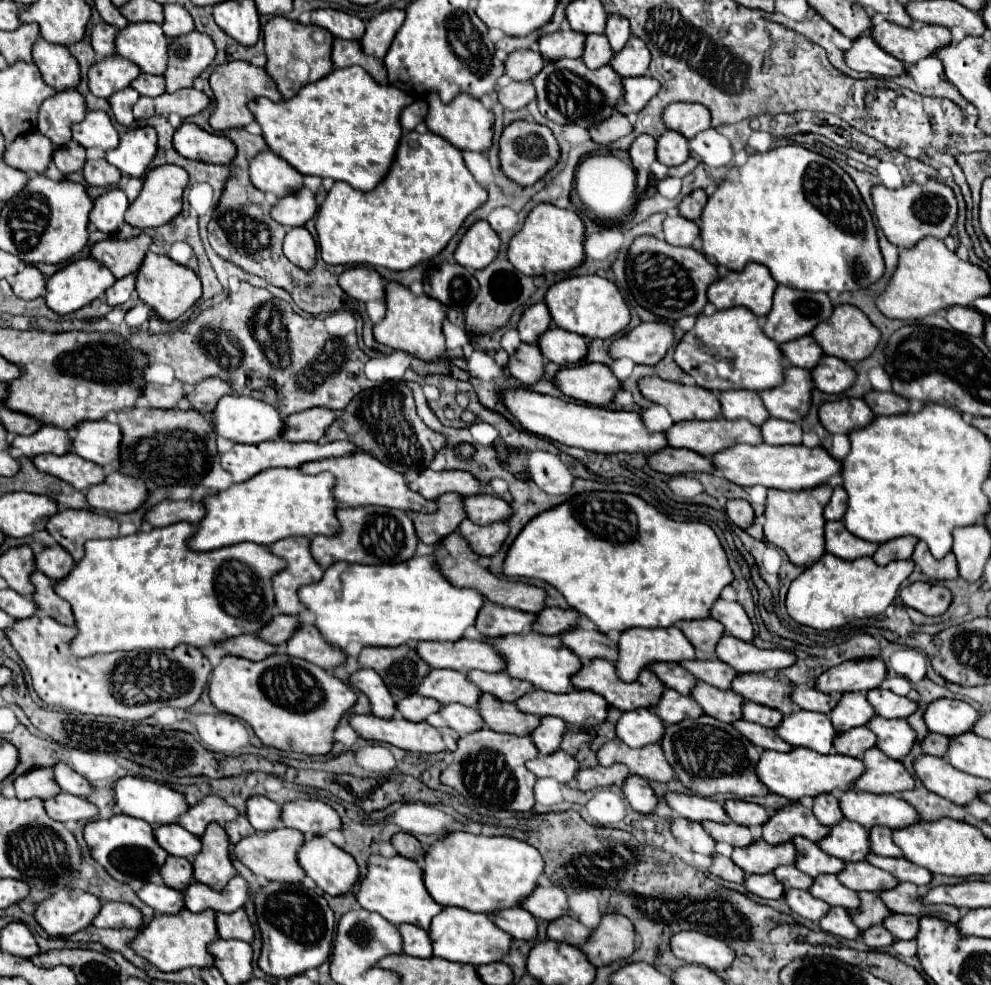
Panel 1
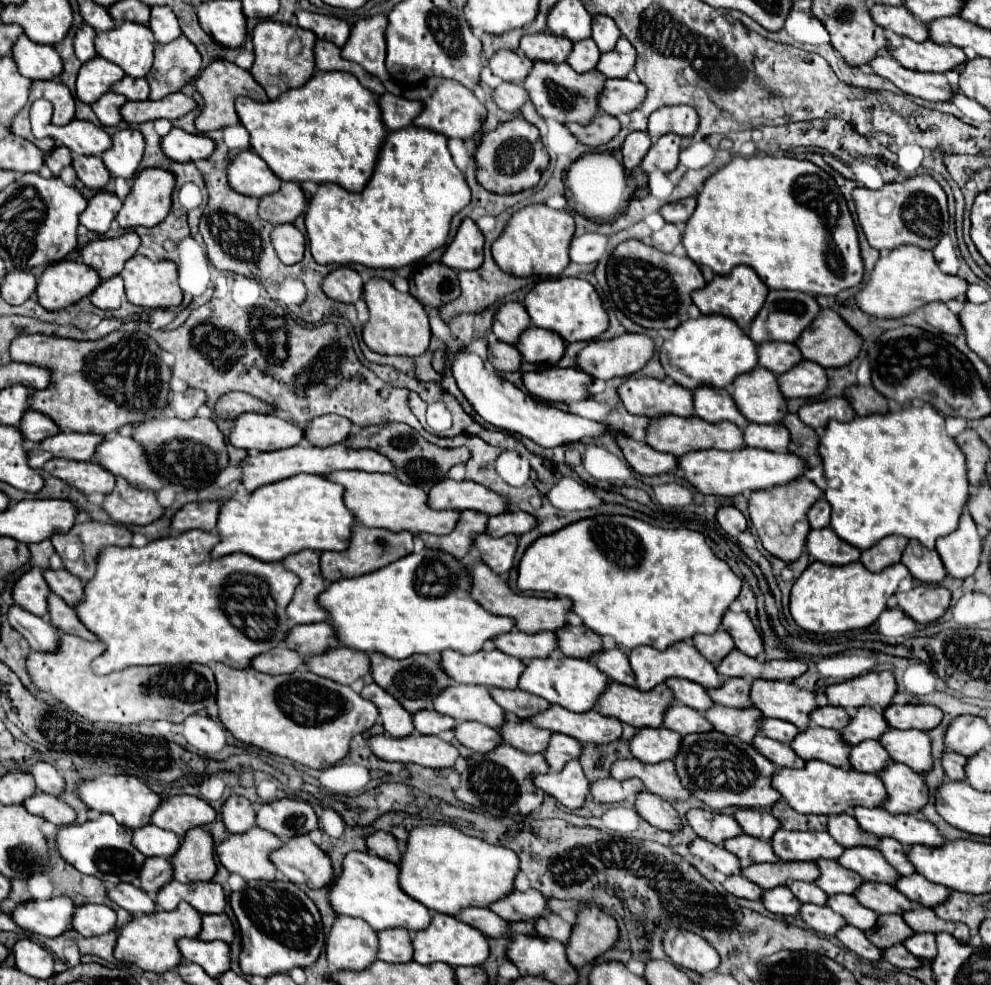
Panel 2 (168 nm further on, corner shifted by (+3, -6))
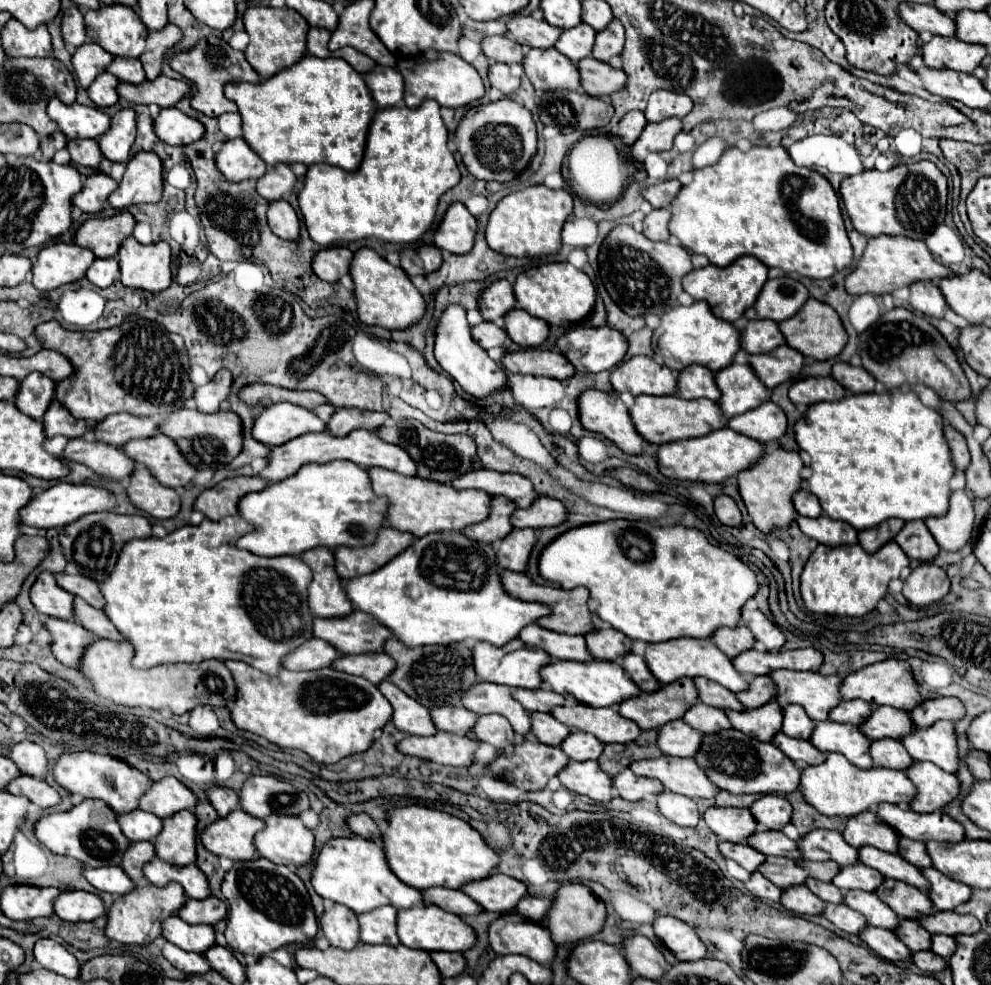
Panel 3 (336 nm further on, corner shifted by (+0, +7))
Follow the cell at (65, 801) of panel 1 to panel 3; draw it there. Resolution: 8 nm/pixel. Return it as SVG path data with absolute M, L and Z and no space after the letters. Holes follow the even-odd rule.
M19 775L17 779L13 779L13 783L9 783L7 791L13 795L25 795L27 799L31 799L31 803L35 803L43 809L51 809L61 803L61 795L57 793L57 789L53 789L43 779L35 779L29 775Z

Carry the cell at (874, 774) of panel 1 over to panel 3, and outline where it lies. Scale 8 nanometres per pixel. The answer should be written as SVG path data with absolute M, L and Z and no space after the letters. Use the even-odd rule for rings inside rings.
M913 761L905 775L917 785L917 795L909 801L909 809L917 813L941 811L959 793L957 777L929 761Z

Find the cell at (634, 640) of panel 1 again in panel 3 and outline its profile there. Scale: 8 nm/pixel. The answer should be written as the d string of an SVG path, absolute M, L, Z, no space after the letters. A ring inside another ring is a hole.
M683 637L683 639L663 641L663 643L647 643L645 661L659 683L671 683L679 677L691 677L691 679L707 677L707 679L731 689L733 693L739 693L741 689L745 689L745 685L749 685L749 681L733 669L731 659L725 657L725 653L721 653L721 649L717 649L717 645L711 639Z

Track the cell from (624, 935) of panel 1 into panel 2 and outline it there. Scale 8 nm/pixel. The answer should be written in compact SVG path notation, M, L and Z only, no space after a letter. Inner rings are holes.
M598 906L582 908L576 914L570 940L566 942L566 956L574 968L582 968L618 942L616 920Z

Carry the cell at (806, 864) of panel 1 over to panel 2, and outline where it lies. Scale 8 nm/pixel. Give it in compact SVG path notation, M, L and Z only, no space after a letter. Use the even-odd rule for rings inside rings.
M822 860L816 864L822 874L820 874L818 882L814 882L814 884L818 884L828 896L854 894L858 890L858 886L862 886L862 878L856 872L840 866L834 860Z

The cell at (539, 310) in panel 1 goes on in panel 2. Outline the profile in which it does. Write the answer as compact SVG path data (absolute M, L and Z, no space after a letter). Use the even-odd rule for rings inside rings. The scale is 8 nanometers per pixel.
M506 302L500 304L494 320L492 320L492 332L502 342L516 342L516 338L530 326L530 318L526 308L520 302Z

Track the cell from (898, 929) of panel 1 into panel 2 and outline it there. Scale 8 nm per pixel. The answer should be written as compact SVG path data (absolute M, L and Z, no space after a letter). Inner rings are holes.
M914 934L904 942L904 946L918 958L932 960L936 954L936 938L934 934Z

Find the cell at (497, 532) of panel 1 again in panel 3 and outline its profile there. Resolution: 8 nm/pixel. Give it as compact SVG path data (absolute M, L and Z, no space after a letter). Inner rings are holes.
M513 529L507 537L499 541L499 547L495 553L499 567L511 569L511 571L525 571L535 539L537 537L533 529Z

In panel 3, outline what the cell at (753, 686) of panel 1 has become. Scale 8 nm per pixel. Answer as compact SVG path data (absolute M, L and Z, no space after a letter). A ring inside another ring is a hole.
M777 669L769 673L777 687L775 701L785 705L801 705L813 721L825 721L829 709L841 701L837 675L819 675L815 671L789 671Z

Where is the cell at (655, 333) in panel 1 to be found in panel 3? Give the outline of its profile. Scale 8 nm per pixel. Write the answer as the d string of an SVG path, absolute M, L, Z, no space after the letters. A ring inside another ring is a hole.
M575 327L559 337L557 347L577 371L599 373L625 359L629 339L611 327Z

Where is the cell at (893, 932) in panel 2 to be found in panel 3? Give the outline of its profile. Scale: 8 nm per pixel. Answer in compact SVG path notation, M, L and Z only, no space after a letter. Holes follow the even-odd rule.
M901 919L897 929L893 931L897 935L899 941L903 941L911 951L917 949L931 949L929 941L931 941L931 933L927 929L923 929L917 921L911 919Z

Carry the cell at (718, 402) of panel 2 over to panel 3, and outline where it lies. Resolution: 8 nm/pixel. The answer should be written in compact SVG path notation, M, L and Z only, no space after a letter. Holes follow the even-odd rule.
M693 365L693 369L683 369L677 377L677 395L683 399L711 399L719 401L721 391L715 383L715 375L701 365Z

